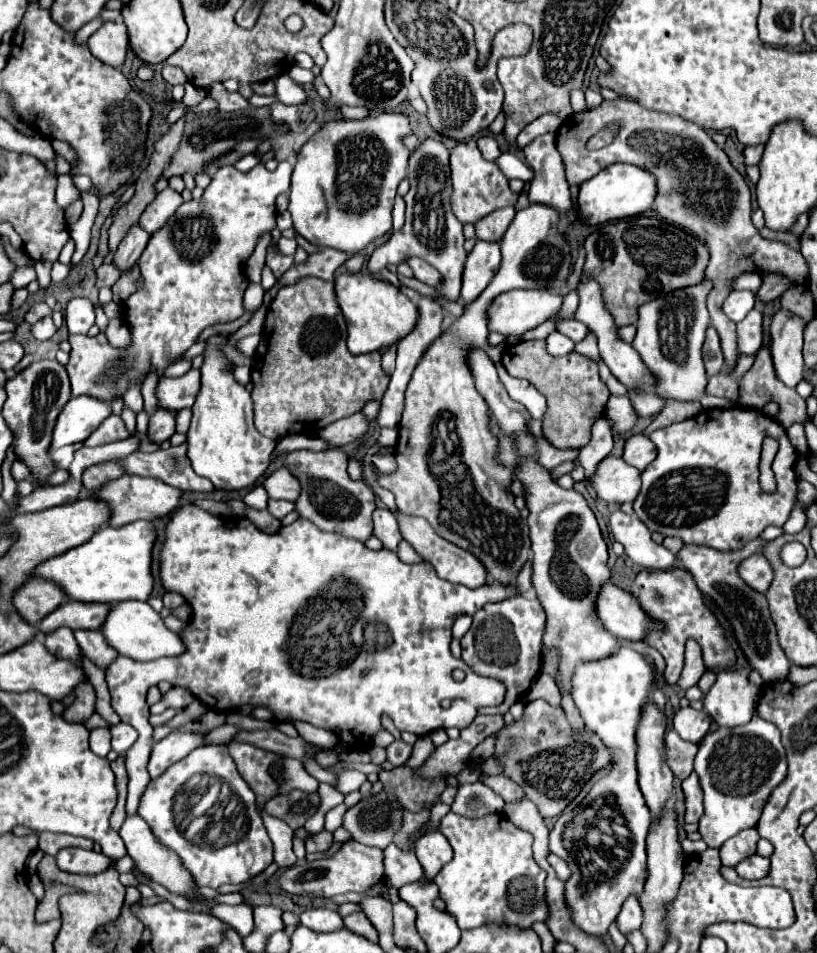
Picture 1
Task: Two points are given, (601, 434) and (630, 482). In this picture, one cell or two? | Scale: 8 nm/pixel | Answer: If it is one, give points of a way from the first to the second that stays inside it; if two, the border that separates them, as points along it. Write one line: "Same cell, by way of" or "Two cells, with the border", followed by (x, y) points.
Two cells, with the border (597, 499), (591, 479), (596, 473), (598, 464), (610, 455)

